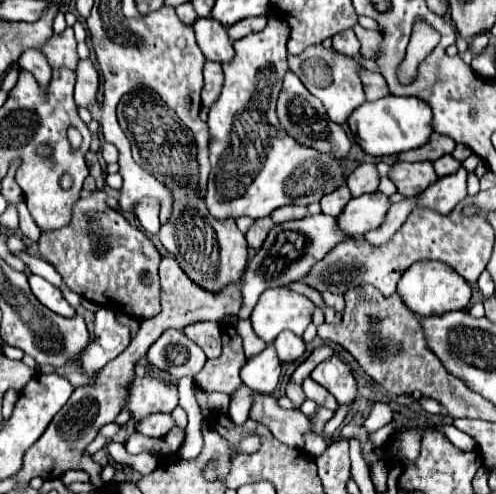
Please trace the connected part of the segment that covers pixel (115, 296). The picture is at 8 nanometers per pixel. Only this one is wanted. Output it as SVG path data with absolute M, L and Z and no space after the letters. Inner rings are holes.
M104 191L78 199L72 221L58 231L44 233L44 243L40 241L38 247L44 251L44 259L62 275L64 285L84 299L136 319L160 313L158 265L162 257L138 227L132 227L120 211L106 205Z

